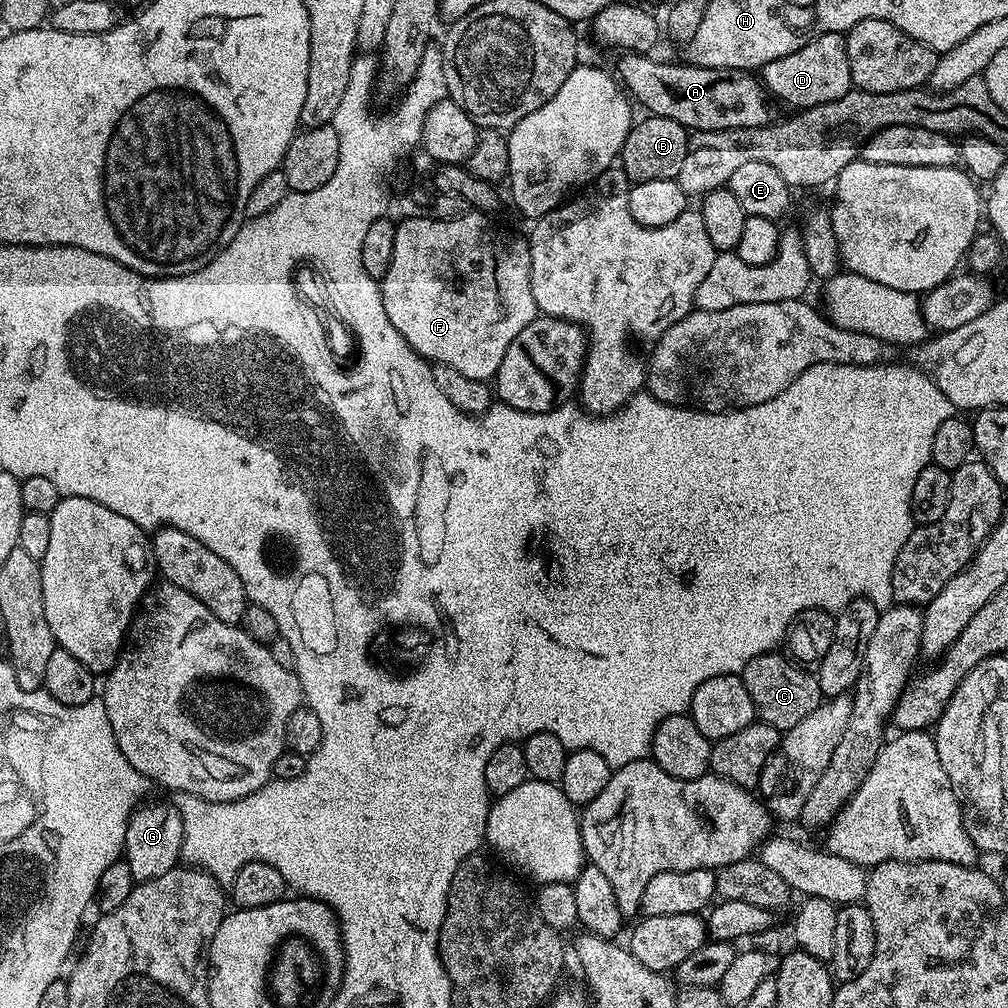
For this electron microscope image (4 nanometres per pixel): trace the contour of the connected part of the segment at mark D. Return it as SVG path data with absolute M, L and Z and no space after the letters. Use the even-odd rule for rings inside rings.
M827 32L806 42L806 46L794 50L794 54L786 54L786 58L774 58L774 62L759 69L758 76L768 89L769 96L781 105L789 104L792 110L813 108L822 102L834 102L854 88L850 78L850 58L846 58L846 42L839 32Z

